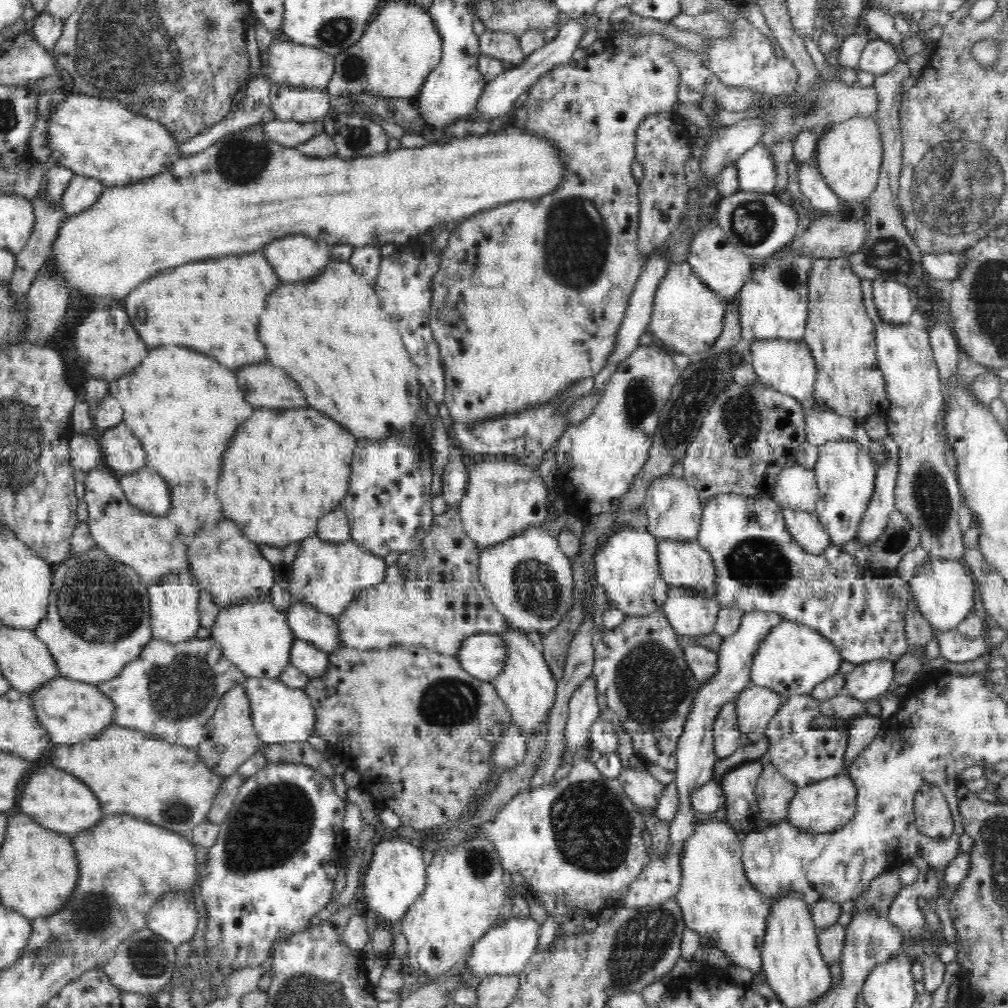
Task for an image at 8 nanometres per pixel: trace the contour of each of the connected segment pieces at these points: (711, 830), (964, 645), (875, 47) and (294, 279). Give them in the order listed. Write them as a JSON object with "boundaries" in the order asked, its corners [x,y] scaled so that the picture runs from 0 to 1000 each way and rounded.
{"boundaries":[[[[703,812],[694,814],[678,845],[678,877],[671,887],[680,918],[701,928],[727,958],[756,965],[755,942],[769,897],[753,887],[742,874],[736,852],[738,829],[732,828],[720,813]]],[[[949,623],[940,626],[927,625],[926,632],[931,634],[933,649],[942,657],[960,657],[974,649],[980,649],[981,641],[978,641],[974,631],[961,635],[953,631]]],[[[871,38],[863,41],[855,51],[851,67],[866,74],[874,74],[885,69],[895,61],[892,53],[882,42]]],[[[304,233],[277,236],[262,243],[258,250],[269,261],[279,280],[287,283],[312,278],[329,258],[327,243]]]]}

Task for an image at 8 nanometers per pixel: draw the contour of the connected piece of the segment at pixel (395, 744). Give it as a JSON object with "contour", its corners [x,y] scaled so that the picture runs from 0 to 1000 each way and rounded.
{"contour":[[[393,640],[384,644],[371,645],[337,643],[335,647],[326,649],[323,667],[318,672],[308,674],[301,686],[309,693],[313,703],[312,728],[323,736],[325,744],[336,751],[341,759],[349,764],[353,764],[353,759],[355,759],[355,766],[359,770],[357,778],[359,786],[370,791],[377,803],[382,801],[390,804],[396,810],[399,819],[407,819],[414,825],[421,825],[422,822],[436,823],[455,814],[457,808],[466,802],[466,798],[474,794],[476,790],[480,790],[480,788],[475,788],[475,782],[478,777],[488,773],[487,768],[490,764],[487,755],[488,743],[500,723],[508,719],[508,709],[486,676],[476,675],[464,669],[451,651],[439,650],[419,640]]]}

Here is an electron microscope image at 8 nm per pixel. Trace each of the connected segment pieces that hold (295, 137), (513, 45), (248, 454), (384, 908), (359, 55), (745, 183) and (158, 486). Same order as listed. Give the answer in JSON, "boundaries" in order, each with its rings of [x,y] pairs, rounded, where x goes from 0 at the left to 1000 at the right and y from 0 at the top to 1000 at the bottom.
{"boundaries":[[[[272,118],[260,121],[258,128],[264,132],[264,137],[272,138],[284,146],[293,146],[304,141],[320,129],[320,118],[308,121],[282,120]]],[[[482,29],[475,35],[475,49],[477,55],[486,56],[496,61],[505,61],[512,66],[519,63],[520,58],[522,58],[518,52],[515,38],[505,32]]],[[[313,405],[254,407],[250,415],[246,415],[246,419],[242,419],[242,423],[238,423],[238,427],[234,427],[234,435],[230,435],[230,442],[226,444],[226,450],[222,450],[222,478],[218,478],[218,486],[222,486],[222,510],[226,510],[228,516],[232,516],[240,524],[244,534],[250,534],[250,537],[256,541],[284,542],[288,541],[289,538],[313,533],[313,520],[315,520],[317,512],[325,510],[333,502],[338,504],[338,496],[345,491],[348,458],[354,440],[354,435],[349,433],[345,426],[341,426],[335,419],[313,407]]],[[[388,831],[374,837],[359,873],[367,904],[373,905],[384,917],[396,915],[420,887],[424,879],[424,859],[425,853],[421,852],[419,841],[409,839],[405,833]]],[[[385,2],[356,41],[331,56],[332,71],[324,83],[328,95],[369,93],[412,98],[438,54],[437,33],[424,10],[403,2]]],[[[755,141],[750,142],[748,147],[744,146],[735,154],[735,157],[730,161],[730,167],[732,168],[734,189],[767,191],[768,165],[766,165],[766,153]]],[[[147,463],[118,472],[118,480],[131,504],[159,513],[167,510],[171,502],[168,483],[159,471],[147,468]]]]}

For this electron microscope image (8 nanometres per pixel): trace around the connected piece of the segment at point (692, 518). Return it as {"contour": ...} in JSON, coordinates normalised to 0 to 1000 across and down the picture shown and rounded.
{"contour":[[[659,471],[645,480],[638,499],[643,511],[642,527],[654,536],[688,537],[692,534],[697,512],[697,499],[690,484],[679,474]]]}

